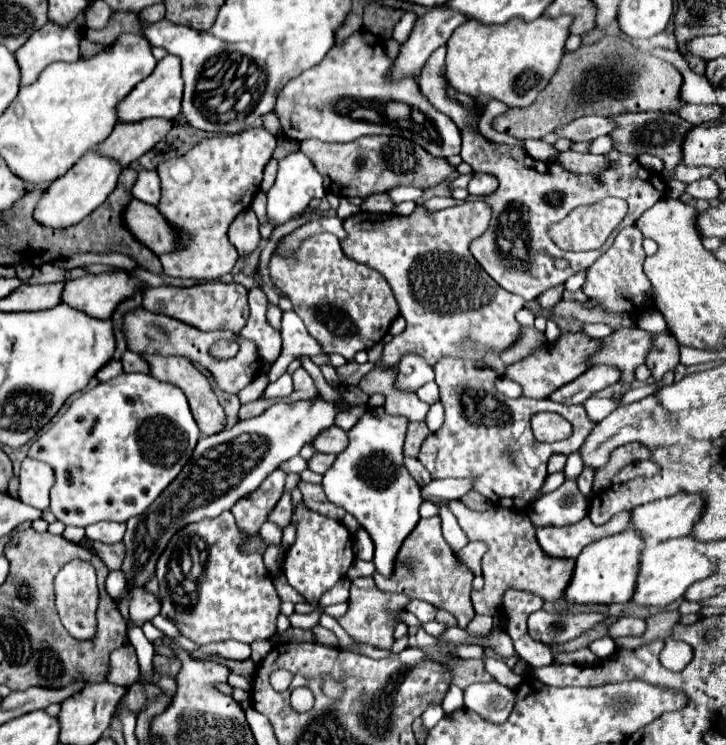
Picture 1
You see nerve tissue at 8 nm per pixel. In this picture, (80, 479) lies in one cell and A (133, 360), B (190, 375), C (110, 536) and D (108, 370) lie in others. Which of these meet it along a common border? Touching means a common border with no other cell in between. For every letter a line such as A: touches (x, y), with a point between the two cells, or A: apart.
A: touches (136, 371)
B: touches (184, 395)
C: touches (106, 520)
D: touches (112, 378)

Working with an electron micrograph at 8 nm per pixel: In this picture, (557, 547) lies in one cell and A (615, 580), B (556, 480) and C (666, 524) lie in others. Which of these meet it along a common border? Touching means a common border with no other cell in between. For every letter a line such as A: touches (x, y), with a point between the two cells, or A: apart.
A: touches (597, 541)
B: apart
C: touches (629, 519)

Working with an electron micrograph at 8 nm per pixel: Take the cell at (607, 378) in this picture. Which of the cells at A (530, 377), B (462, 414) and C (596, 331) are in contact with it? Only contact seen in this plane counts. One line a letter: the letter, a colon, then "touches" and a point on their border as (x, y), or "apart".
A: touches (569, 381)
B: touches (563, 403)
C: apart

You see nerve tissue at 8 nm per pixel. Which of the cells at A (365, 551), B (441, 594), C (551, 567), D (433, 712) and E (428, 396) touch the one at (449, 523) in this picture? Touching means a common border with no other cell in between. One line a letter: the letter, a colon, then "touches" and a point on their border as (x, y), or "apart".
A: apart
B: touches (444, 537)
C: touches (457, 521)
D: apart
E: apart

